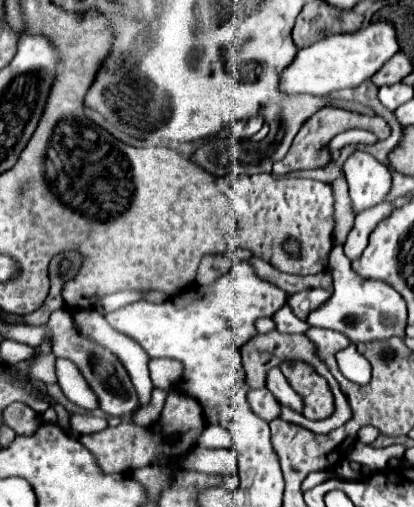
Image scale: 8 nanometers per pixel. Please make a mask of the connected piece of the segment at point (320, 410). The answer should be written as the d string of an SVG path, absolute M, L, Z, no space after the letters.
M285 362L280 370L292 388L304 398L304 416L308 420L324 420L332 414L334 404L330 402L330 386L314 368L308 364Z

